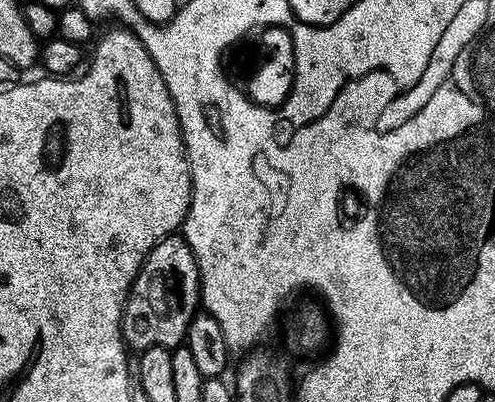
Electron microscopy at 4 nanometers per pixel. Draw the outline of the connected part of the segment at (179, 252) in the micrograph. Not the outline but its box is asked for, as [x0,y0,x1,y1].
[122,234,202,353]

